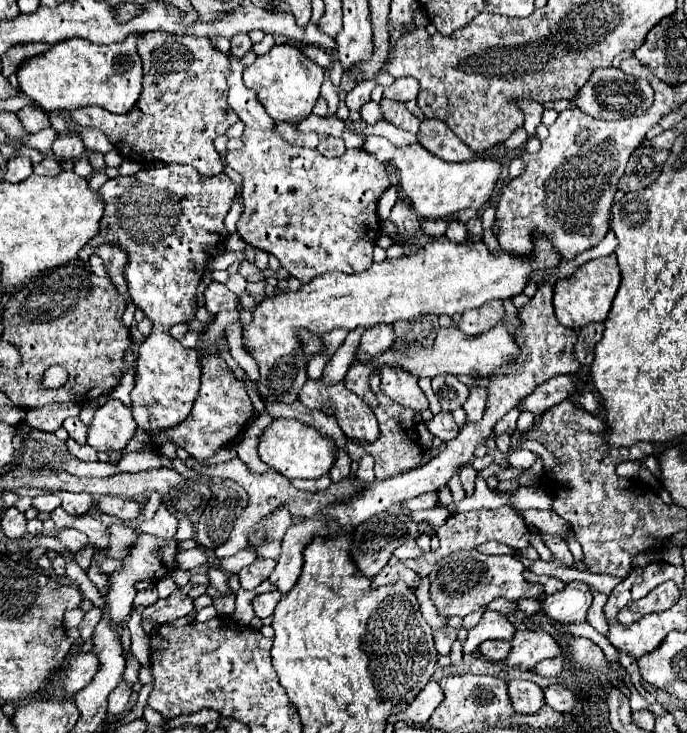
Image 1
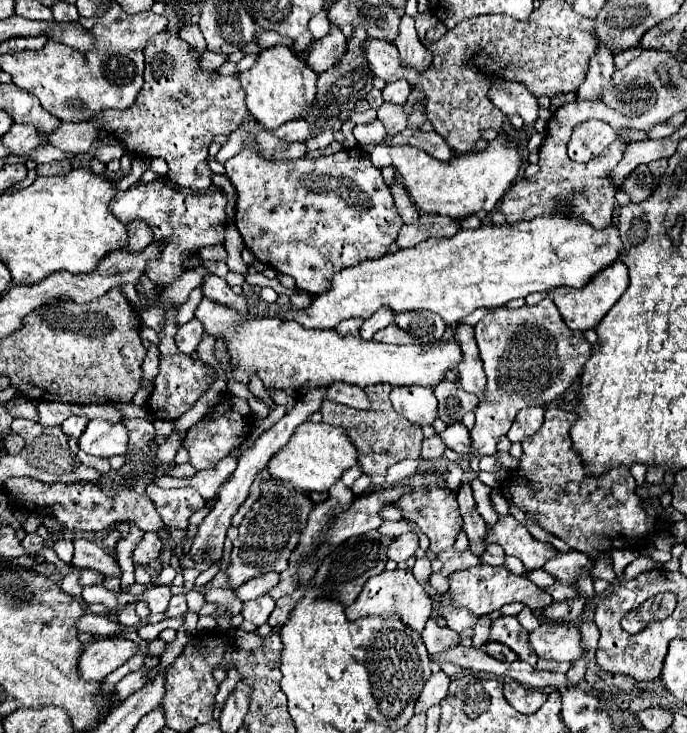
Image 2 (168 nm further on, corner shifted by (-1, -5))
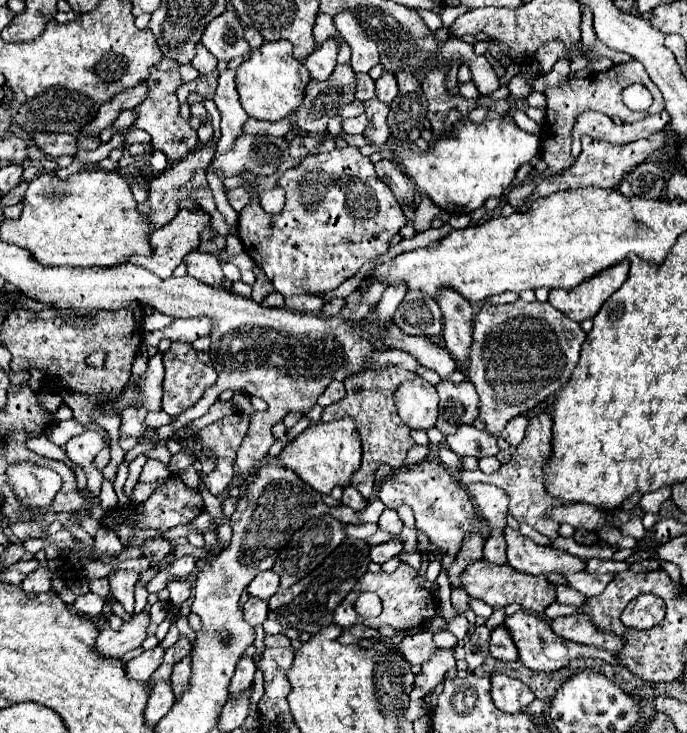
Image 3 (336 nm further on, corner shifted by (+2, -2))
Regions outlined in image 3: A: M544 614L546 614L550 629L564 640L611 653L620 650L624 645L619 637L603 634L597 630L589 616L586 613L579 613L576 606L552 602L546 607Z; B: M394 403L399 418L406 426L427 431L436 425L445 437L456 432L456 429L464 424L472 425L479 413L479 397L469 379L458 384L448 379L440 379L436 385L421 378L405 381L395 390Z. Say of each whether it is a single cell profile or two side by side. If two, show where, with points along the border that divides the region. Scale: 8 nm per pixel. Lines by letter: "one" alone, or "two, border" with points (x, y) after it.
A: two, border (578, 613), (559, 616), (548, 622)
B: two, border (435, 385), (438, 396), (438, 415), (435, 424)

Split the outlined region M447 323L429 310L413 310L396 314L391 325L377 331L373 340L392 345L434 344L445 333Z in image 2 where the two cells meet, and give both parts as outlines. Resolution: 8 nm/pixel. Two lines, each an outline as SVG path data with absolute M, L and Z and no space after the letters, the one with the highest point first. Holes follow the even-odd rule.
M413 310L396 314L394 323L420 344L434 344L445 333L447 323L439 314L429 310Z
M394 322L391 323L391 325L385 327L385 329L377 331L372 339L378 342L392 345L420 345L420 341L414 339L414 336L408 335L406 331L400 329L400 327Z

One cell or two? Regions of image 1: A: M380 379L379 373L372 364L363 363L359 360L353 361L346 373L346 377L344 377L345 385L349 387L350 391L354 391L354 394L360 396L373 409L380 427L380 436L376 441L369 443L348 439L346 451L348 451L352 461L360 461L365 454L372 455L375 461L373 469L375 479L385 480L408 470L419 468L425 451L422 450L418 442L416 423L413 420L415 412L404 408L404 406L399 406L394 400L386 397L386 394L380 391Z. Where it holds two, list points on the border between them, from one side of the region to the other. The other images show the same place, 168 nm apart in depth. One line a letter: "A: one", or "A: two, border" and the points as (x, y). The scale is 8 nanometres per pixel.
A: two, border (375, 371), (369, 378), (369, 385), (375, 393), (378, 403), (375, 409)

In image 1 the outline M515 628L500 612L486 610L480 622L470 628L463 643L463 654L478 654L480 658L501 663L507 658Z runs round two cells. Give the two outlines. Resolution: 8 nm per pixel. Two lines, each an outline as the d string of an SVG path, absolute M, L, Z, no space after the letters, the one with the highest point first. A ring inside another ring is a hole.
M486 610L480 622L470 628L463 643L463 654L478 654L478 647L489 640L512 641L515 628L508 618L500 612Z
M489 640L478 647L478 656L493 663L501 663L510 653L511 641Z

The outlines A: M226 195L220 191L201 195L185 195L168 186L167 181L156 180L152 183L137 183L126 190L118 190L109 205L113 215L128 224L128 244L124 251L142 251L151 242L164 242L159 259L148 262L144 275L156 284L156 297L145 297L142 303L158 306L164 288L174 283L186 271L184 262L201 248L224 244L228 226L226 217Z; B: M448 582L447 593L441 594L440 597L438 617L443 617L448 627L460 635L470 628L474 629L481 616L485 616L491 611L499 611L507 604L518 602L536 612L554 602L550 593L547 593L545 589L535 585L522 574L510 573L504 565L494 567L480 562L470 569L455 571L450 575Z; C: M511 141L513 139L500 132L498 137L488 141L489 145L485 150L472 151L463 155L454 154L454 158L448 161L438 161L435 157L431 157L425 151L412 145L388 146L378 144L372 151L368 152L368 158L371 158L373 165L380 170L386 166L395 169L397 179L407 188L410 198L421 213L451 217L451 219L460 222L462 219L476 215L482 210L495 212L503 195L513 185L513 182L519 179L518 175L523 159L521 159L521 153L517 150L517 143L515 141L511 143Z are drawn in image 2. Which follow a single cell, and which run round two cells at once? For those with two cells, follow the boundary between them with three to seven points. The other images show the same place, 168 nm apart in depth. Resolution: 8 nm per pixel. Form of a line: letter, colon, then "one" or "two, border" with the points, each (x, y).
A: two, border (128, 224), (135, 219), (143, 220), (150, 227), (154, 239)
B: two, border (448, 592), (448, 596), (454, 606), (465, 606), (479, 618)
C: one

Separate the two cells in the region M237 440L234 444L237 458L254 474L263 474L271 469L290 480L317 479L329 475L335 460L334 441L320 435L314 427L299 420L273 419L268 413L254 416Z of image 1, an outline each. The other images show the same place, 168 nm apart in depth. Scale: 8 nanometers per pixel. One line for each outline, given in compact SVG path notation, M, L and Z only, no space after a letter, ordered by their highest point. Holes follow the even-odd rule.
M268 413L257 414L244 427L242 436L237 438L238 441L234 444L238 453L237 458L241 459L241 462L248 467L248 471L253 471L254 474L263 474L270 470L268 464L260 461L257 446L262 432L271 424L272 420L272 416Z
M290 418L273 419L262 432L257 451L260 461L290 480L317 479L329 475L335 460L334 441L320 435L314 427Z

